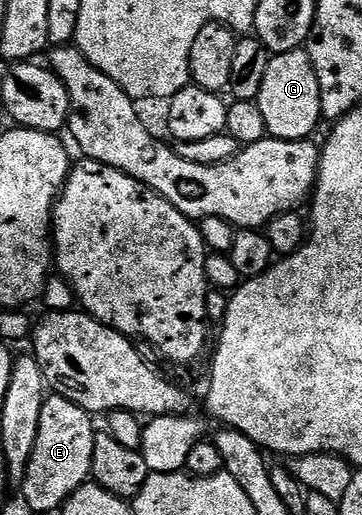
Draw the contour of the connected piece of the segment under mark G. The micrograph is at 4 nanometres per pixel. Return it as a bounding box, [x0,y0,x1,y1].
[257,48,322,140]

